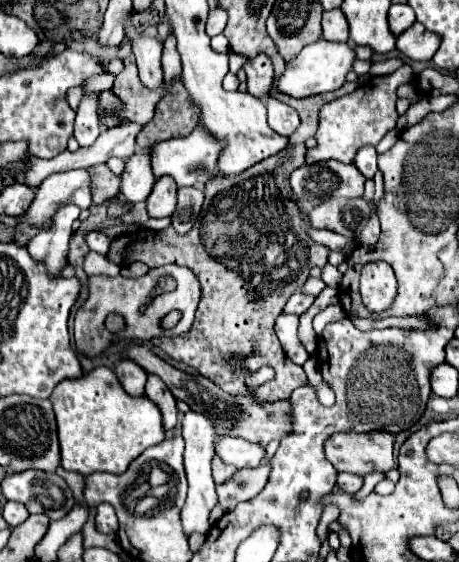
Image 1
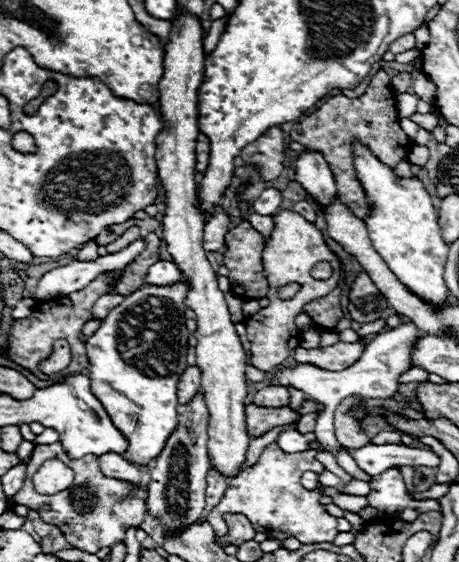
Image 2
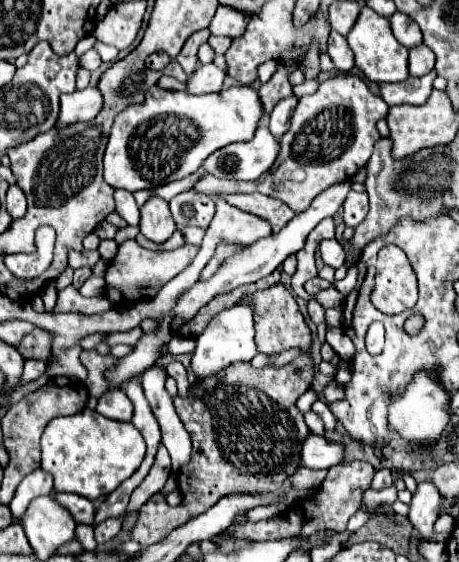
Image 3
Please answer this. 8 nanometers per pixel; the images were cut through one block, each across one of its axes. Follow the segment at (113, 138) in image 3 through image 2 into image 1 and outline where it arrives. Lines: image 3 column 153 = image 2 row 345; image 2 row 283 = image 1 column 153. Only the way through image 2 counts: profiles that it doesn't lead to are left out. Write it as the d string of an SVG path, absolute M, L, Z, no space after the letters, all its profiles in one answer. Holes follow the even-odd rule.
M150 148L138 150L132 158L126 160L120 192L132 204L142 202L152 192L154 182L156 182L156 178L150 168Z

